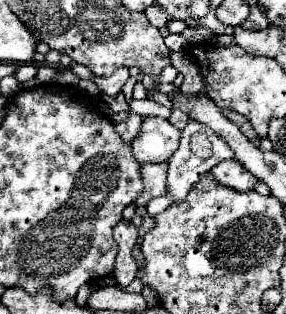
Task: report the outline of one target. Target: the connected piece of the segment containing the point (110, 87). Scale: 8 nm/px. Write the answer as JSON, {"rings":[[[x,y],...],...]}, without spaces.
{"rings":[[[120,67],[118,71],[114,71],[114,75],[110,75],[108,79],[106,77],[94,77],[94,83],[100,87],[102,93],[106,95],[118,95],[122,91],[122,85],[126,83],[126,79],[130,77],[128,69],[126,67]]]}

